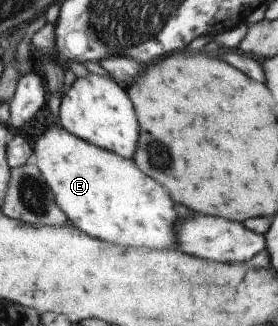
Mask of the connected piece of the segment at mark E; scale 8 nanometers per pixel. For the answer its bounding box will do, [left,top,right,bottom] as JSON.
[33,126,176,249]

